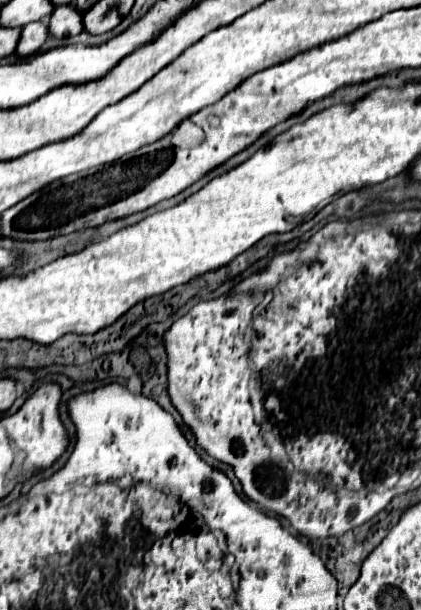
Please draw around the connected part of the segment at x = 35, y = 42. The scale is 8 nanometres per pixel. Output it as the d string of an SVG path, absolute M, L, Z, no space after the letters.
M35 21L23 27L19 45L17 45L17 55L19 57L27 57L33 55L35 51L41 49L41 45L45 43L45 39L49 37L49 25L47 21Z

